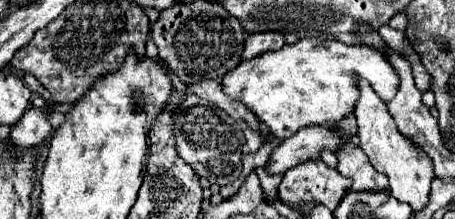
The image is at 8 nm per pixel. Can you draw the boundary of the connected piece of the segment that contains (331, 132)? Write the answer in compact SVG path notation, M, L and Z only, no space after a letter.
M335 122L307 126L275 148L267 162L267 170L269 174L283 174L291 166L307 162L309 158L319 158L323 148L337 154L337 150L347 142L349 136Z

